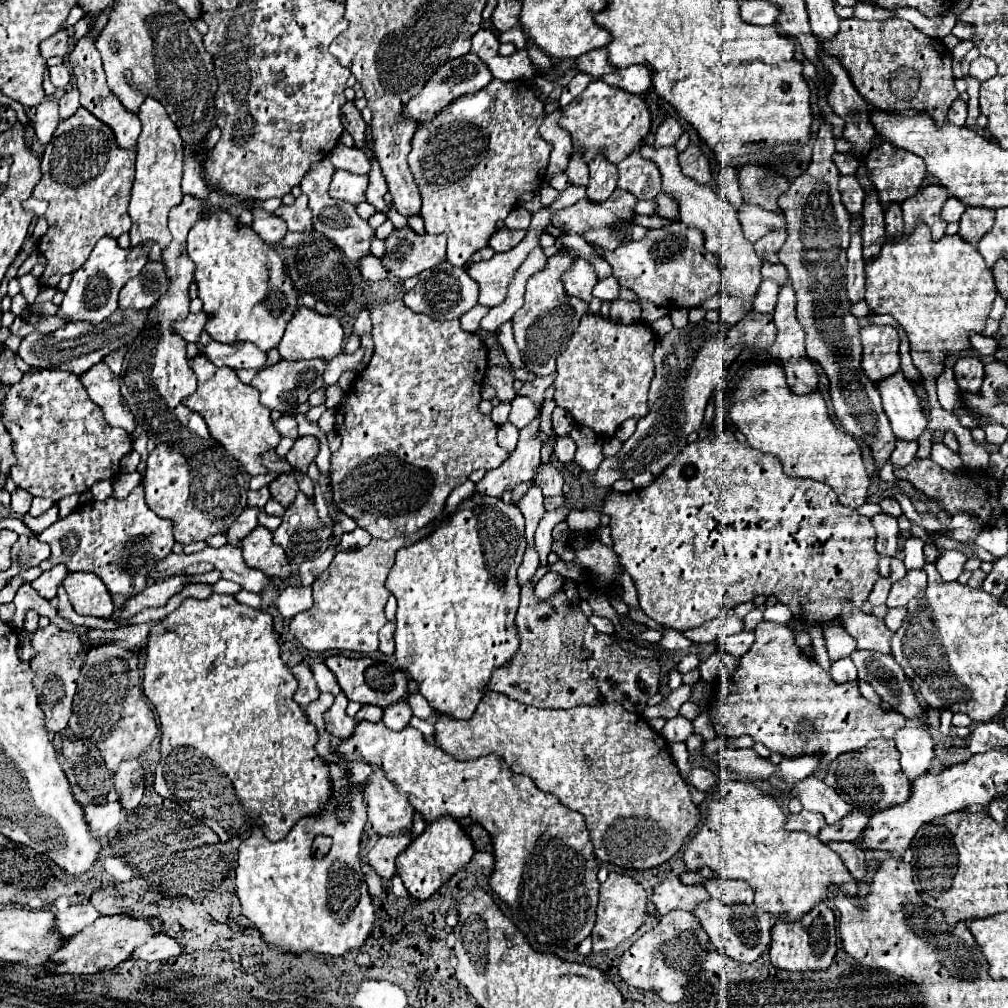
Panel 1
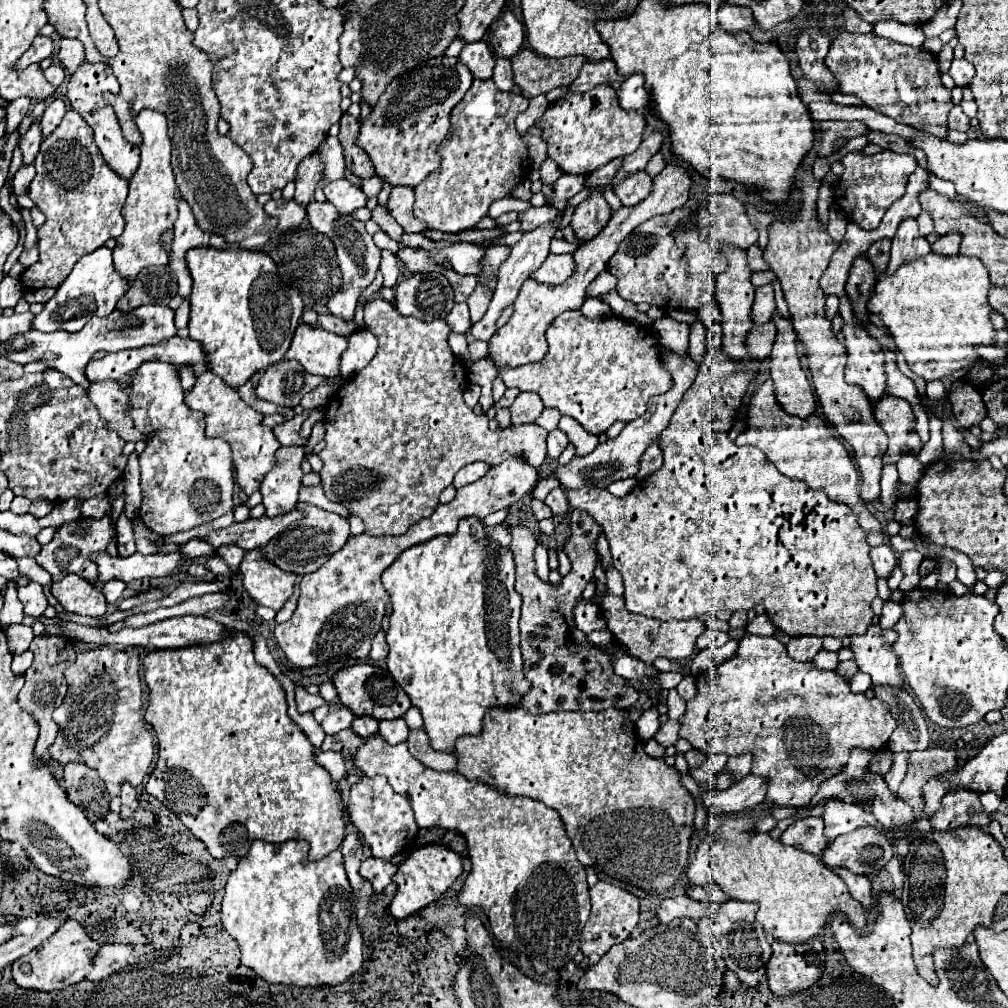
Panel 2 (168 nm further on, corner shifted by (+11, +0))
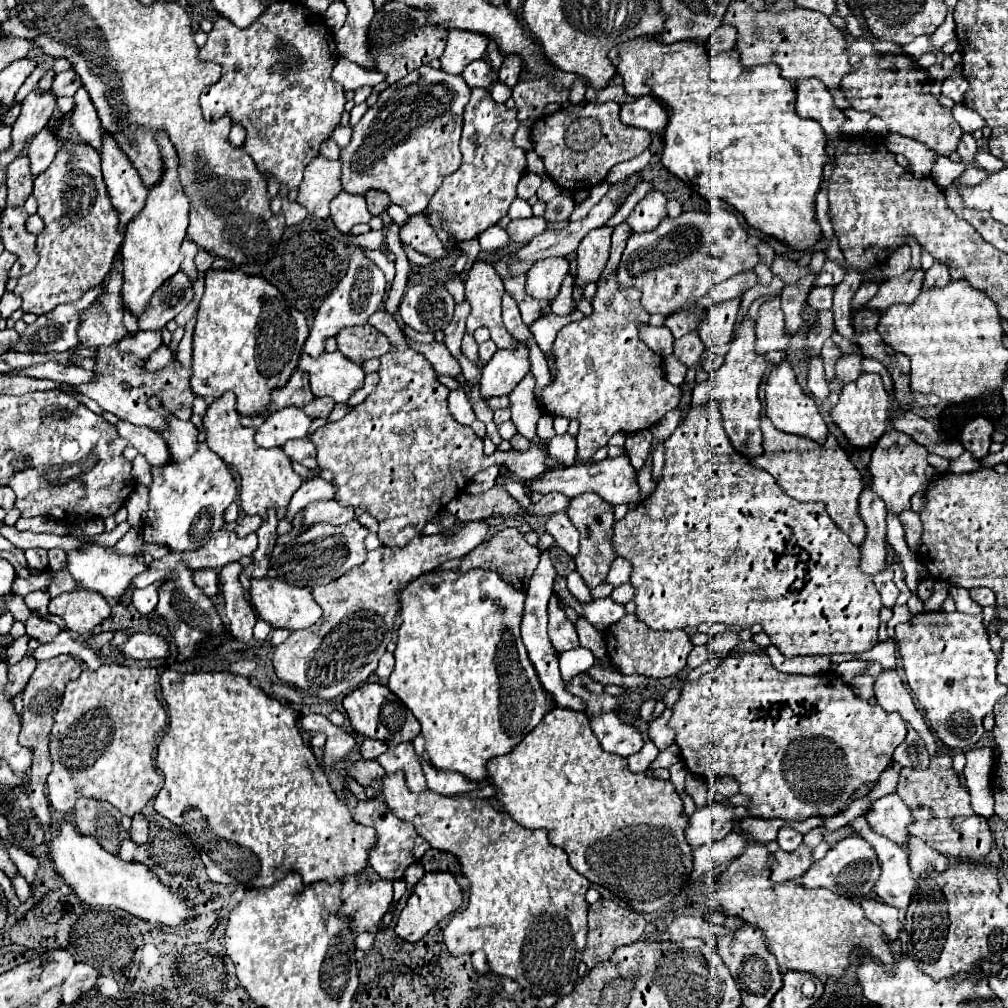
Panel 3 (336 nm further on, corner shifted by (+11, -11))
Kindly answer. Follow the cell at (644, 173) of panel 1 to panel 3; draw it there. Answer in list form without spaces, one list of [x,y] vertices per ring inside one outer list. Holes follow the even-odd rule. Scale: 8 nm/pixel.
[[[648,192],[638,204],[636,208],[630,212],[626,224],[634,230],[634,232],[648,232],[654,230],[658,226],[658,222],[666,216],[666,196],[662,192]]]

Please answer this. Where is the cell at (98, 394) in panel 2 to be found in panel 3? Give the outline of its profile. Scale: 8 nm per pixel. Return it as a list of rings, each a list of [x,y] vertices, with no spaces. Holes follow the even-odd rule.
[[[120,420],[116,424],[116,430],[118,430],[120,438],[124,438],[128,442],[128,446],[136,448],[152,466],[162,466],[170,460],[164,438],[160,438],[160,434],[148,430],[146,426],[134,426],[130,422]]]

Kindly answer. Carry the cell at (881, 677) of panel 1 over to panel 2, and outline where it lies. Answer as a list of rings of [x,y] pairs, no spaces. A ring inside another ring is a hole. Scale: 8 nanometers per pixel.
[[[874,687],[874,693],[876,693],[876,697],[878,699],[884,699],[886,703],[888,703],[888,707],[890,707],[890,711],[892,711],[892,717],[896,719],[896,723],[898,723],[898,727],[896,727],[896,731],[892,733],[892,737],[890,737],[890,741],[888,741],[888,749],[892,751],[892,753],[898,753],[898,751],[908,751],[908,753],[912,753],[912,751],[924,751],[930,743],[928,743],[928,727],[926,727],[926,719],[924,719],[924,715],[922,715],[922,709],[916,705],[916,701],[914,701],[914,697],[908,693],[908,691],[892,691],[892,687],[884,687],[884,691],[876,691],[876,687]]]

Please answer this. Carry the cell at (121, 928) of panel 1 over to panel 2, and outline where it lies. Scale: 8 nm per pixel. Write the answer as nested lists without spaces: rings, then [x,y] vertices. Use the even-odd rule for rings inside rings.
[[[68,919],[64,925],[56,929],[56,933],[48,939],[44,939],[36,949],[22,955],[12,963],[12,979],[22,989],[34,989],[34,991],[56,991],[66,989],[86,977],[86,973],[92,967],[92,955],[102,945],[86,935],[86,931],[72,919]]]

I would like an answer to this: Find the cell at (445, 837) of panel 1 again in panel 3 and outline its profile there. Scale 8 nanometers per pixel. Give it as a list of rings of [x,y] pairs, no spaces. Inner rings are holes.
[[[426,872],[420,882],[412,888],[410,892],[410,898],[404,906],[404,910],[400,912],[398,916],[398,922],[396,922],[396,934],[402,938],[402,940],[408,940],[408,942],[418,942],[430,928],[434,928],[444,916],[452,914],[454,910],[458,910],[462,904],[462,888],[460,884],[456,882],[456,878],[452,874],[444,874],[444,872]]]

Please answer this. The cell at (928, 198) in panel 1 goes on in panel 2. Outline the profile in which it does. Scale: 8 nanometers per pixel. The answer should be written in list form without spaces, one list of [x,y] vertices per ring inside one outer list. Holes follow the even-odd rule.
[[[906,219],[902,221],[896,237],[892,239],[892,257],[890,257],[886,271],[888,275],[894,275],[900,265],[926,257],[928,253],[930,253],[930,245],[926,239],[918,235],[916,219]]]

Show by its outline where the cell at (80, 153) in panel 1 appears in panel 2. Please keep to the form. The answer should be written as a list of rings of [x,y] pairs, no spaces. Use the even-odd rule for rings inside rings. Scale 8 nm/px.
[[[70,109],[64,115],[60,127],[42,143],[40,153],[36,155],[34,167],[36,167],[36,177],[28,187],[28,197],[46,215],[46,223],[42,227],[38,227],[40,259],[34,263],[34,267],[30,265],[22,273],[20,281],[28,289],[60,287],[80,257],[96,251],[110,237],[118,237],[124,231],[124,217],[120,215],[120,209],[124,207],[124,201],[128,195],[128,181],[118,179],[118,175],[114,175],[114,171],[110,167],[106,167],[106,163],[94,143],[92,129],[74,109]]]

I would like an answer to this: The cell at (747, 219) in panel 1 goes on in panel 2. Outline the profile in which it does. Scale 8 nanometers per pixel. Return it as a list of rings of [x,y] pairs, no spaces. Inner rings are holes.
[[[716,195],[716,201],[704,201],[704,203],[688,203],[686,207],[674,209],[672,213],[666,215],[656,215],[650,221],[642,223],[640,227],[636,227],[626,239],[624,243],[620,243],[618,251],[612,255],[610,263],[608,263],[608,271],[612,275],[618,277],[618,293],[634,303],[648,303],[648,305],[656,305],[660,309],[688,309],[688,311],[698,311],[704,303],[714,299],[714,283],[716,277],[726,271],[728,267],[728,259],[722,255],[722,245],[734,245],[742,251],[746,251],[750,245],[754,245],[758,241],[758,231],[750,225],[748,215],[744,205],[734,199],[732,195]],[[706,205],[714,205],[714,215],[710,213],[710,209]]]

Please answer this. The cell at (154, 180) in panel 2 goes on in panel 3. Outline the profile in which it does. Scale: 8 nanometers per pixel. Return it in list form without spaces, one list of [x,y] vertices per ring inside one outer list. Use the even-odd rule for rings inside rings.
[[[162,130],[154,132],[156,144],[160,146],[160,156],[162,156],[162,178],[152,184],[148,188],[148,198],[144,208],[140,210],[140,214],[136,214],[136,218],[132,218],[132,222],[128,222],[126,226],[126,236],[122,242],[122,258],[124,258],[124,284],[122,284],[122,298],[126,308],[138,316],[150,296],[154,294],[154,290],[168,280],[170,276],[174,276],[180,270],[182,264],[182,254],[180,254],[180,244],[186,238],[186,228],[188,228],[188,198],[182,192],[182,186],[178,182],[178,156],[176,150],[168,138],[168,134],[164,134]]]

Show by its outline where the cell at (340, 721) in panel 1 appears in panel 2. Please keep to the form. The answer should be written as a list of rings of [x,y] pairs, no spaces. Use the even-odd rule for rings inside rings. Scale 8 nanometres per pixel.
[[[344,729],[332,737],[326,737],[326,743],[322,743],[322,751],[338,751],[346,759],[350,759],[352,753],[358,751],[358,747],[362,743],[364,743],[364,739],[360,739],[352,729]]]

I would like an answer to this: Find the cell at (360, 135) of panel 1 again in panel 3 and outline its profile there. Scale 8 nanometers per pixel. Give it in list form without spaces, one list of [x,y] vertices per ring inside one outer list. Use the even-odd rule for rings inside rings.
[[[368,190],[368,194],[366,194],[364,198],[366,198],[366,202],[368,202],[368,210],[370,210],[374,216],[378,216],[380,212],[384,212],[384,210],[388,208],[388,204],[390,204],[388,194],[384,194],[384,192],[380,192],[380,190]]]

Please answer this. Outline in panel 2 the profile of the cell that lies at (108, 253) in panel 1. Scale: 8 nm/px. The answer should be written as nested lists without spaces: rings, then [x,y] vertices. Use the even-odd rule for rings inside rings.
[[[100,247],[100,251],[94,251],[94,255],[86,255],[76,263],[76,267],[66,277],[66,281],[56,289],[56,295],[32,319],[32,329],[42,333],[52,333],[52,331],[76,333],[84,327],[84,323],[90,317],[110,315],[116,309],[120,295],[124,293],[126,293],[126,283],[124,279],[120,279],[120,273],[112,265],[112,251]]]

